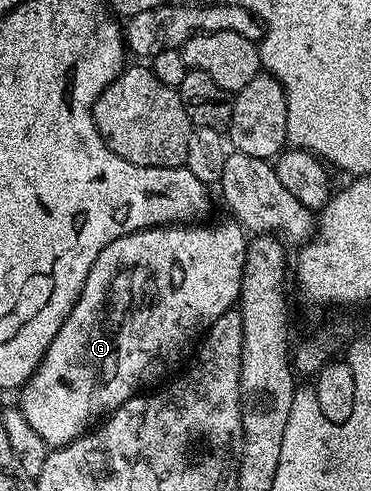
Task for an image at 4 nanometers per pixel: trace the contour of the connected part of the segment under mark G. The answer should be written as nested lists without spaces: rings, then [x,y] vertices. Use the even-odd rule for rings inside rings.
[[[181,222],[163,228],[147,228],[141,232],[126,234],[122,238],[110,242],[110,246],[106,246],[106,250],[102,250],[102,254],[98,254],[94,266],[90,266],[90,274],[82,286],[76,305],[70,310],[66,322],[62,322],[62,330],[58,330],[58,334],[54,334],[54,342],[50,342],[42,362],[18,392],[20,413],[26,418],[26,422],[30,422],[30,426],[34,426],[34,431],[44,439],[45,444],[59,446],[68,444],[71,440],[77,440],[78,437],[84,435],[89,425],[107,417],[118,406],[122,406],[129,398],[137,395],[143,389],[140,388],[143,384],[158,379],[163,372],[174,371],[184,359],[186,359],[185,361],[189,359],[194,345],[203,337],[206,329],[215,320],[222,318],[222,314],[233,311],[237,307],[249,237],[246,235],[244,228],[236,222],[216,224],[213,228],[200,227],[204,226],[196,222]]]

